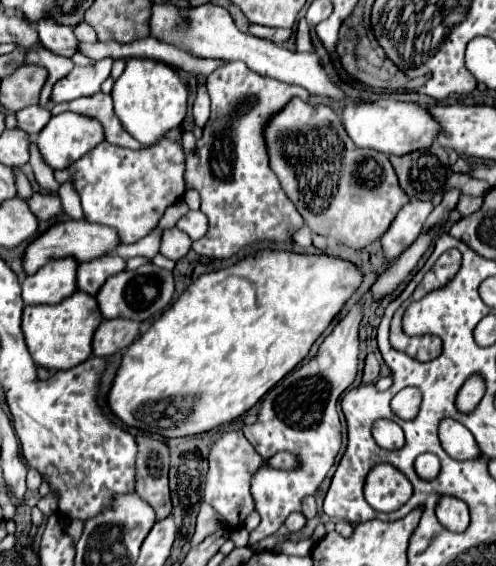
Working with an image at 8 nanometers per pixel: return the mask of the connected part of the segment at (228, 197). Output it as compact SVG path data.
M224 63L216 71L208 75L208 91L212 99L212 113L208 123L204 125L202 137L196 141L194 151L184 151L186 155L186 189L196 189L200 193L200 209L208 217L208 233L192 243L192 249L198 255L206 257L232 257L244 245L252 245L254 241L274 241L274 243L290 243L292 233L302 227L302 215L296 211L284 189L280 187L278 177L272 173L268 165L268 151L264 141L264 129L270 119L280 113L292 97L300 97L302 101L310 99L310 93L304 87L288 85L276 79L260 77L252 73L246 65L240 63Z

